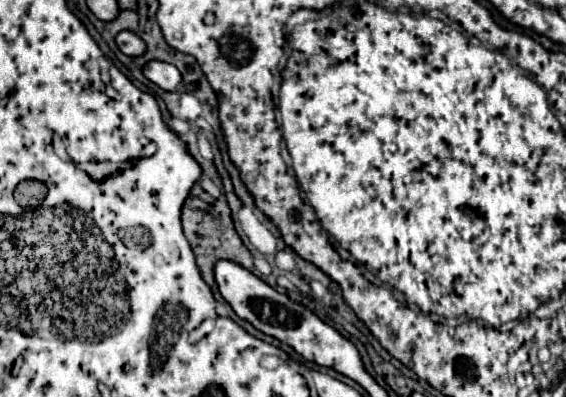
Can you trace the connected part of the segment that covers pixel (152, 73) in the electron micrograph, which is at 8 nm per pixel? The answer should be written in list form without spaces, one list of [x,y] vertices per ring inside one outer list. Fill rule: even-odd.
[[[151,60],[145,64],[143,68],[143,74],[155,82],[157,86],[161,86],[163,90],[177,90],[177,86],[181,84],[181,72],[173,66],[173,64],[167,64],[167,62],[161,62],[161,60]]]

